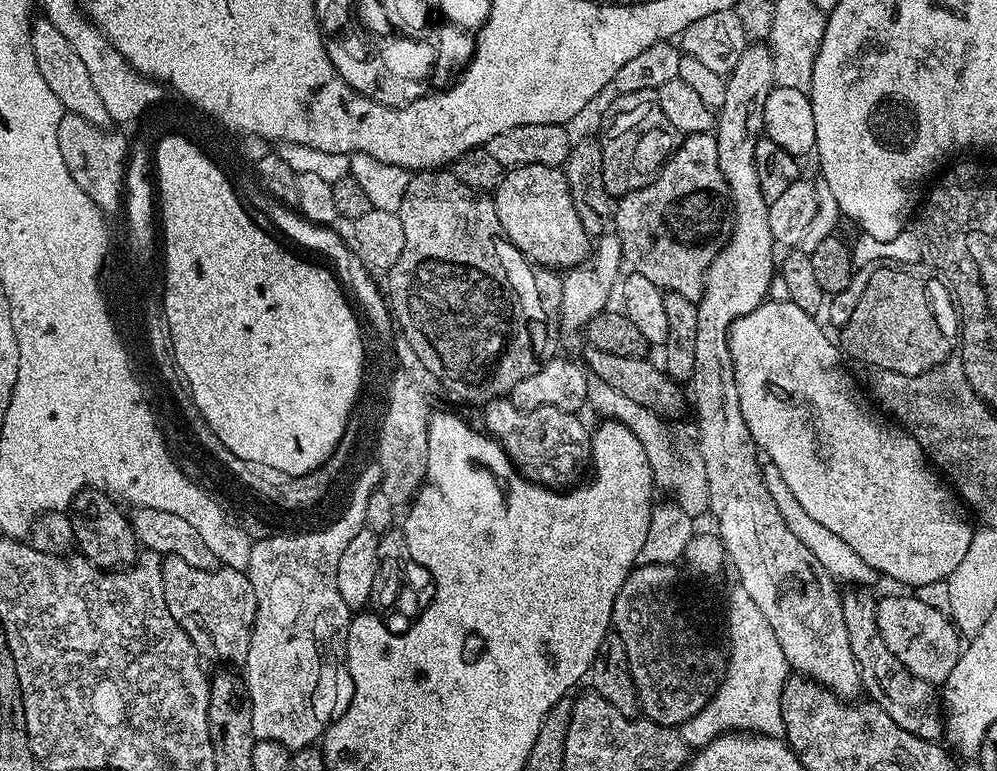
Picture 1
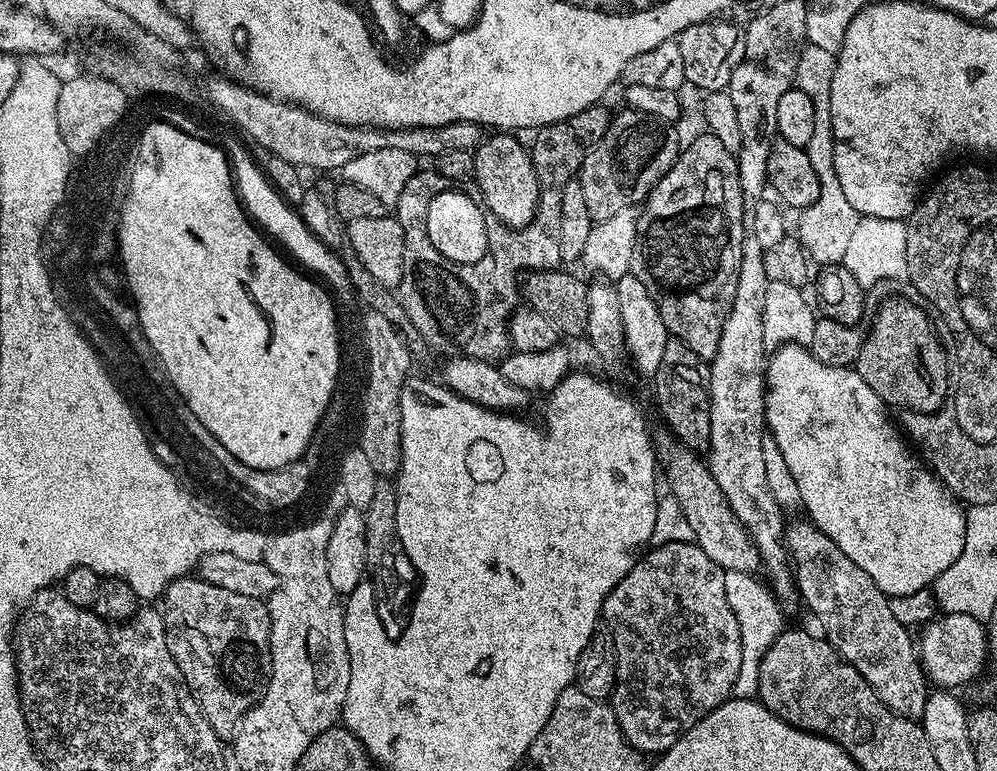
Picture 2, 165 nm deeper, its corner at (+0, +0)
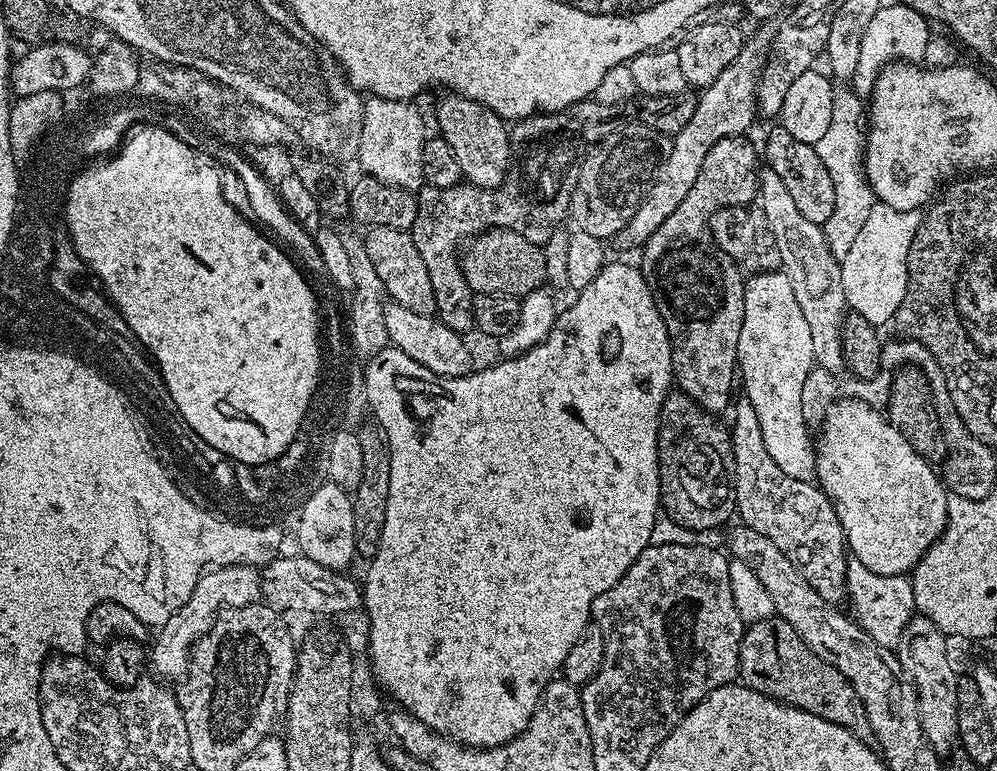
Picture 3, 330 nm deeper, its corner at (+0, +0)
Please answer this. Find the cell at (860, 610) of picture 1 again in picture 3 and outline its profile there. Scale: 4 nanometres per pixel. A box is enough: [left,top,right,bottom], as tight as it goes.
[731,395,850,601]

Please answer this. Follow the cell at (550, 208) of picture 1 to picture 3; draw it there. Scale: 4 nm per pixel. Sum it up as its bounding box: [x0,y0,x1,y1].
[436,94,512,188]

